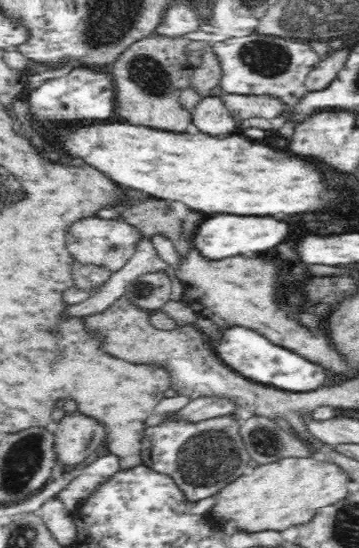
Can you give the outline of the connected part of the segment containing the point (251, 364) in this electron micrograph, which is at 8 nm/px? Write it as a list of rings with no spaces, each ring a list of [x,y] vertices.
[[[243,326],[221,328],[218,339],[215,339],[214,352],[234,371],[257,382],[263,387],[271,387],[279,391],[311,392],[326,386],[326,376],[320,364],[311,362],[287,348],[279,348],[263,335]]]

